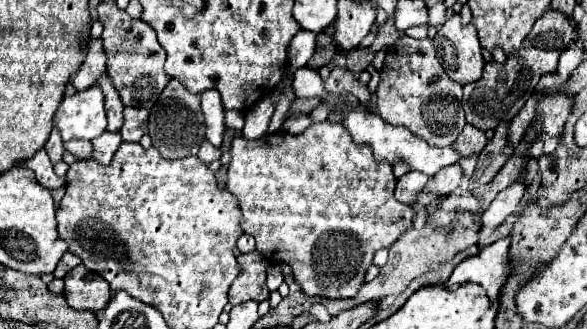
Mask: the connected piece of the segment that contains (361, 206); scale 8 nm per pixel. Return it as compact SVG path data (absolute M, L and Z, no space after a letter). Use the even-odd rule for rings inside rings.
M291 77L279 87L277 109L269 125L269 133L273 135L233 139L227 189L239 199L243 231L255 237L257 251L271 263L287 263L293 269L295 283L305 295L327 299L355 297L373 263L375 251L393 245L413 225L415 213L411 205L399 203L393 197L395 177L391 165L387 165L387 161L375 161L371 145L355 145L343 125L335 121L313 123L299 135L281 129L283 115L295 101L295 89Z

